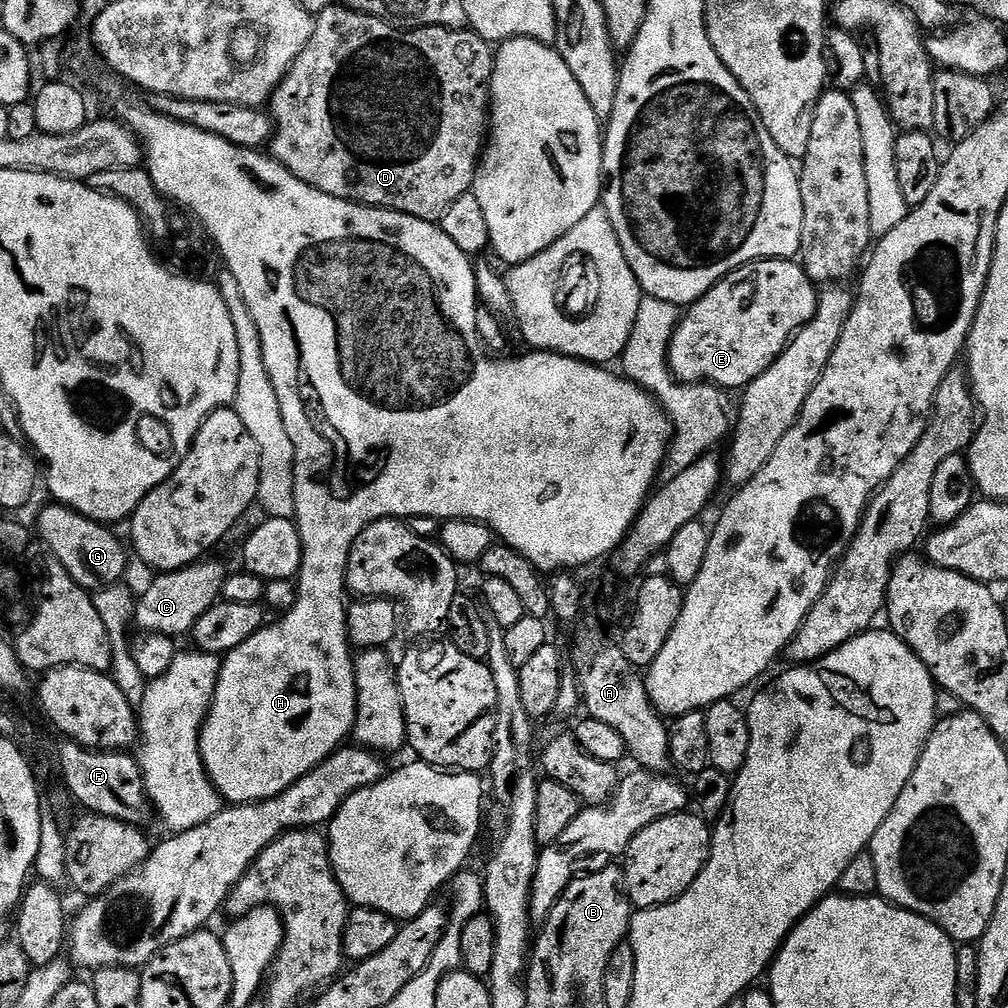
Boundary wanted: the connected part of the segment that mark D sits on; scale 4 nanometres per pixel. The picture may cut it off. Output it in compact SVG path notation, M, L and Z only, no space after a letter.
M333 2L315 17L310 42L306 42L302 54L298 54L298 58L292 63L292 69L272 91L270 115L274 131L270 141L270 155L283 168L290 170L294 178L306 182L314 190L322 190L322 194L351 200L353 204L363 204L369 208L387 208L393 212L401 212L403 216L438 222L444 217L446 210L450 210L450 206L458 202L458 198L467 196L473 191L476 183L476 165L480 162L482 149L486 143L486 133L490 128L490 85L493 63L493 45L474 31L455 28L401 30L394 24L356 12L353 8L346 8L343 3Z

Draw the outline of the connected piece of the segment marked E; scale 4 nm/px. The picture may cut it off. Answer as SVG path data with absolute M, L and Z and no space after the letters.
M773 258L744 264L719 280L703 298L687 305L668 347L668 369L681 384L714 384L721 390L743 390L779 358L793 336L814 318L817 303L817 285L805 274L803 263Z

